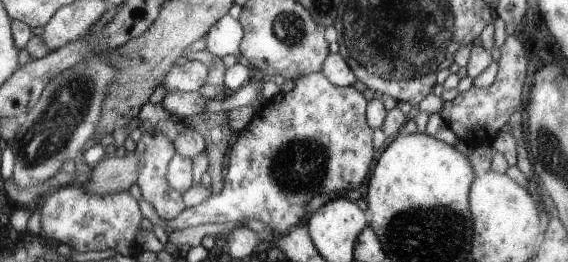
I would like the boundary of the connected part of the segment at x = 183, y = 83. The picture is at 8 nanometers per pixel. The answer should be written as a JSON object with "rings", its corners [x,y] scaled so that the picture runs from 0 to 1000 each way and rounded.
{"rings":[[[352,229],[327,237],[317,256],[308,248],[290,294],[292,355],[347,351],[359,324],[366,275],[366,256]]]}

